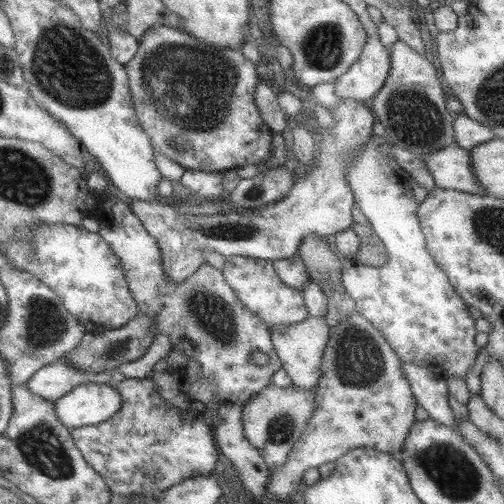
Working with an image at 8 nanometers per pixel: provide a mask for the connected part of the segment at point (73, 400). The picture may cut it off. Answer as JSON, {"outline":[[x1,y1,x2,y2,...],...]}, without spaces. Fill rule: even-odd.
{"outline":[[86,383,55,401,57,414,70,429,105,423,123,406,123,395,112,384]]}

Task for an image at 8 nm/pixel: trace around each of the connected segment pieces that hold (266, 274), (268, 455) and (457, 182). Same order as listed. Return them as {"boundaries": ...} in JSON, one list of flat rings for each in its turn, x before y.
{"boundaries":[[[236,255,226,259,223,270,227,283,238,293,243,304,261,317,267,325,297,325,310,318,303,292,283,283,273,261]],[[292,384,286,388,271,385,265,391,255,394,243,408,245,436,247,440,261,450,269,470,277,470,288,462,291,450,302,434,307,430,311,417,317,409,317,388,305,391]],[[453,144,453,146,441,148,441,150,425,156,422,160,431,172,435,186,481,194,481,196,488,195,487,189,479,183,475,171,473,171,471,151,461,145]]]}

